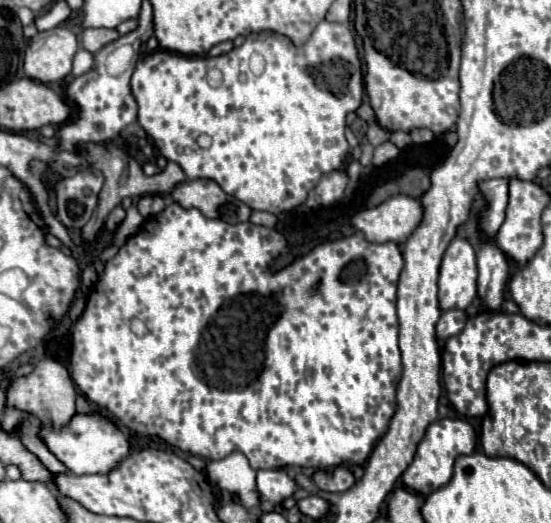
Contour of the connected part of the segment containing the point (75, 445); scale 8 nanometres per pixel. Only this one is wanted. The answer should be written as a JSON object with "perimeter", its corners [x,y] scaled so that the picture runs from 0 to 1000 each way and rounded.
{"perimeter":[[[162,788],[162,792],[132,792],[122,815],[96,815],[93,807],[74,807],[71,837],[78,837],[82,853],[122,891],[129,906],[194,906],[194,899],[209,899],[223,876],[230,876],[238,849],[230,834],[187,792]]]}

